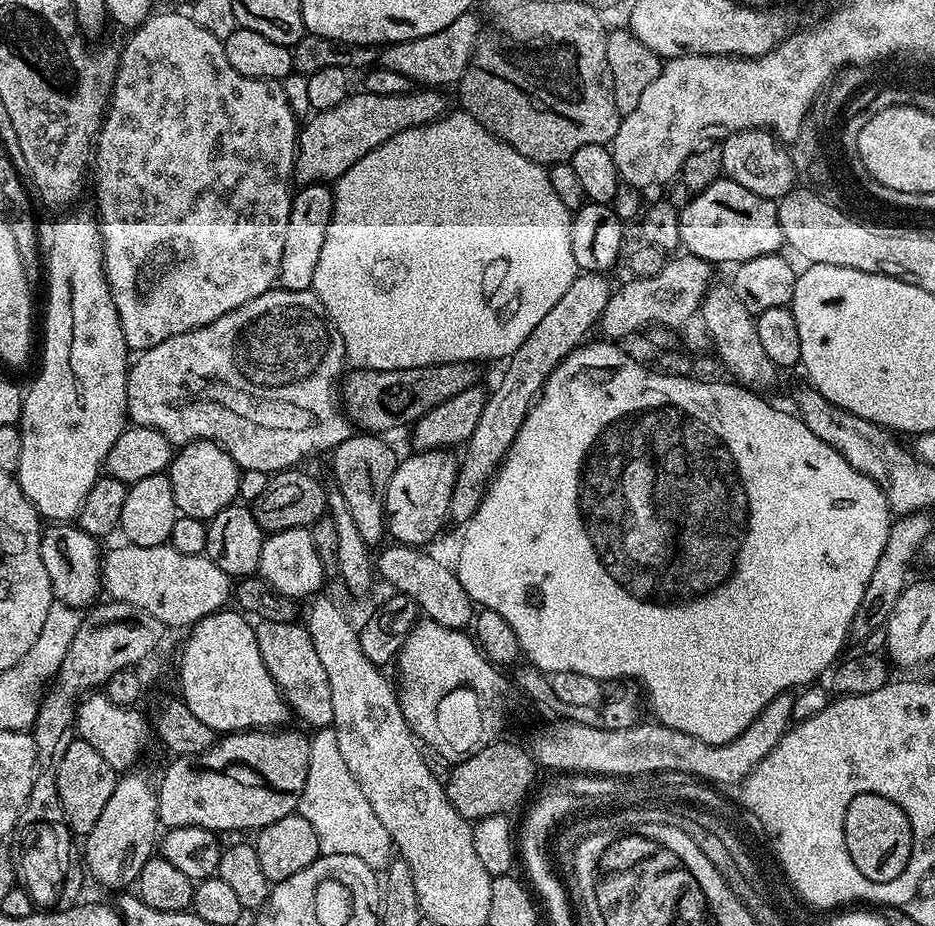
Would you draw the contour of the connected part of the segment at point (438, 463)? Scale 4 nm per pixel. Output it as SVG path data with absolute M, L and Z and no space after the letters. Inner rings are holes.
M435 448L425 452L413 451L399 461L390 478L390 486L386 486L386 498L384 499L384 515L386 517L386 532L393 541L409 546L428 546L443 526L444 520L449 519L450 494L454 490L456 481L456 469L458 467L458 456L455 451L447 448Z

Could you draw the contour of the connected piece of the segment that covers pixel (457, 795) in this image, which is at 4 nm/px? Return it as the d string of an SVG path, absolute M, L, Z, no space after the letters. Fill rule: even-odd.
M487 744L465 760L459 761L456 768L446 776L448 800L462 814L465 820L475 822L487 816L503 816L511 813L511 808L527 794L536 780L538 765L527 751L516 744Z

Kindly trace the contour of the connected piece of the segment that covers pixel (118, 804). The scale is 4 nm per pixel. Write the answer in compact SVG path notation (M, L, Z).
M124 774L117 779L114 786L114 794L110 794L110 802L106 802L106 807L102 810L102 818L98 818L98 822L94 822L94 830L86 833L85 844L82 844L82 860L86 865L87 871L100 884L105 884L108 888L124 888L120 890L128 890L128 888L137 883L140 878L142 866L146 866L146 862L154 855L155 846L158 844L158 832L156 836L156 828L161 827L160 815L156 809L158 799L157 789L144 776L132 776L136 774Z

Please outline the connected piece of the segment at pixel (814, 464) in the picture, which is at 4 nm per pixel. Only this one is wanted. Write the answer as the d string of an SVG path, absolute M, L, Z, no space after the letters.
M600 338L597 344L585 342L575 348L569 356L563 360L550 374L550 378L540 389L540 395L532 409L526 414L522 422L522 430L518 430L518 438L510 446L510 450L504 455L504 461L496 469L478 510L463 525L464 537L460 540L460 557L454 563L454 571L458 582L462 582L462 590L472 599L473 605L480 608L494 610L494 614L502 614L506 622L510 622L514 634L518 634L521 653L526 657L527 663L547 674L554 672L577 672L580 676L589 676L592 680L608 680L607 682L638 682L639 687L646 693L646 704L652 707L652 712L657 721L674 730L682 730L682 734L690 734L690 738L698 738L707 744L720 744L736 740L754 718L770 701L781 696L783 692L792 692L813 682L825 675L841 659L845 651L844 643L849 643L854 614L859 610L862 598L866 594L866 582L870 582L870 574L874 574L874 566L878 566L878 558L882 558L882 550L886 546L888 531L894 519L893 513L888 511L888 503L882 494L882 490L866 474L854 470L838 450L834 450L810 426L806 426L799 415L791 411L783 412L775 408L768 400L763 400L759 391L753 390L739 382L720 380L721 378L697 378L691 376L676 376L672 372L657 370L655 367L647 368L640 360L635 360L628 352L620 349L621 345Z

